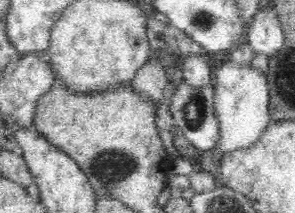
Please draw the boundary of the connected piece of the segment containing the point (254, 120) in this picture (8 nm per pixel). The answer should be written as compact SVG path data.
M227 60L216 71L215 77L214 109L220 123L220 138L216 148L226 154L230 150L250 146L266 130L266 124L271 120L268 112L268 100L270 100L268 79L267 74L254 70L250 64L238 64L233 60Z

